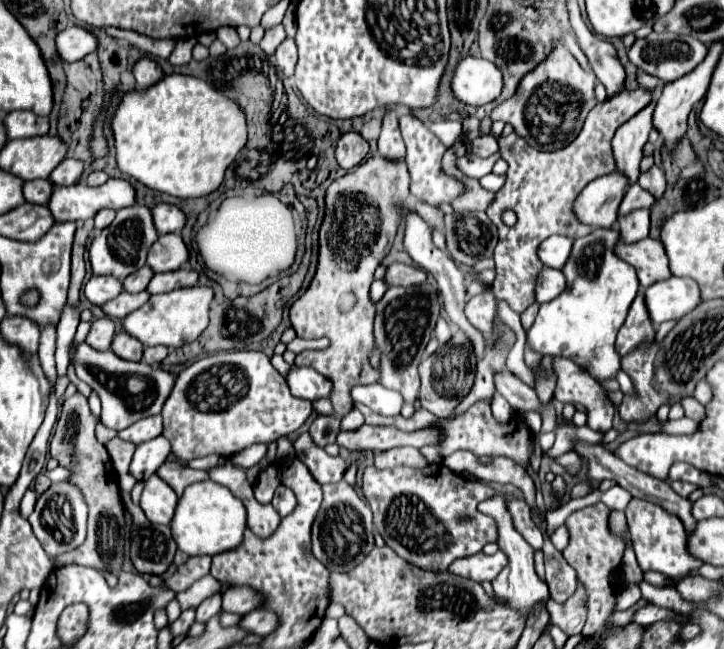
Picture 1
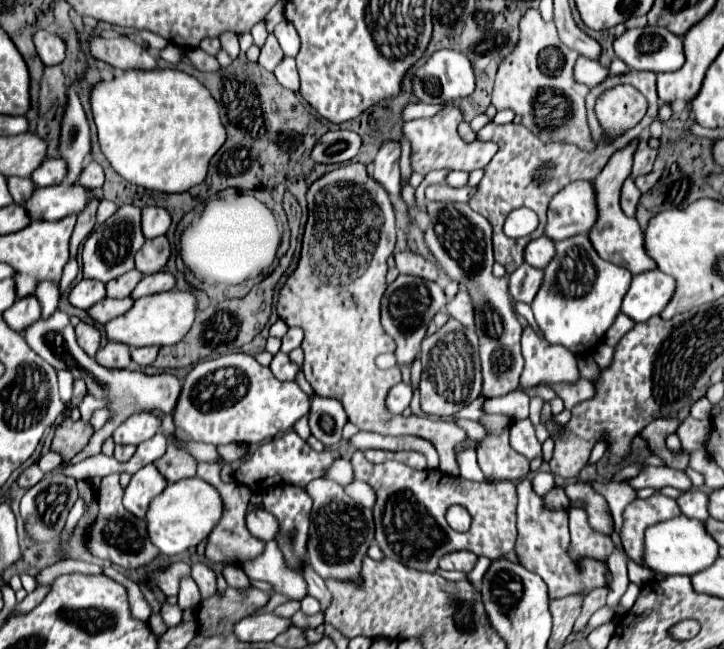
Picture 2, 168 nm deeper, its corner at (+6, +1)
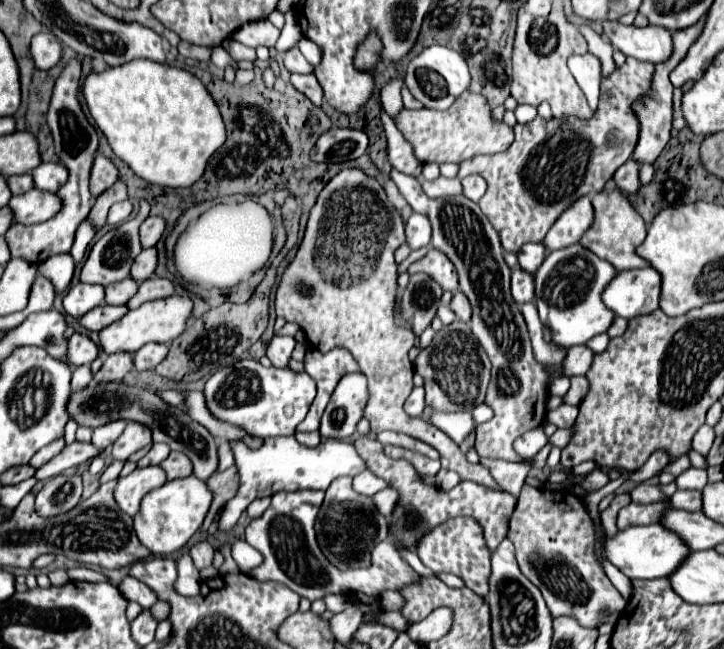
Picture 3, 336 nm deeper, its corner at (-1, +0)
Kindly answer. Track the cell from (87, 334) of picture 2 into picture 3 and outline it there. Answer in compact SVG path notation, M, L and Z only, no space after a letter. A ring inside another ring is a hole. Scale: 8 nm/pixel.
M73 333L71 339L69 339L69 347L67 347L67 359L65 363L75 369L79 365L89 365L93 363L97 357L97 345L85 337L85 335L79 335L79 333Z

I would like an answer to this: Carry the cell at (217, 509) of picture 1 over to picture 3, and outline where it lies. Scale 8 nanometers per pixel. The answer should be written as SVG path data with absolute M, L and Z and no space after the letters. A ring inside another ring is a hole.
M189 475L187 479L167 481L163 487L149 491L147 497L141 499L141 507L137 515L133 515L133 527L139 541L153 553L153 555L171 555L177 553L191 535L201 527L209 507L211 507L211 491L207 483Z

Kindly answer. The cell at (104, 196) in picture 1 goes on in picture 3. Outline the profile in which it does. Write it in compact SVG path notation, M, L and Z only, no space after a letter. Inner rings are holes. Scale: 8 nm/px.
M31 189L23 195L13 195L7 205L13 211L13 221L23 225L51 219L61 209L61 201L55 193L43 193L39 189Z

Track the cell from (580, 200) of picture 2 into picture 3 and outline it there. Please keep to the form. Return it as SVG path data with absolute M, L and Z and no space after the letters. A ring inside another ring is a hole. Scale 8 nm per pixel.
M587 197L577 199L549 229L549 233L543 239L543 245L547 253L555 249L565 249L567 245L573 245L581 239L581 235L591 227L593 223L593 207Z

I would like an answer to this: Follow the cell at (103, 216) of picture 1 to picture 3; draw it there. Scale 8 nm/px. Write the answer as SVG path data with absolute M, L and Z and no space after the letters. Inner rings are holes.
M121 201L121 203L115 203L115 205L109 209L109 215L107 215L107 225L109 225L109 227L117 227L117 225L121 225L123 221L127 221L127 219L129 219L131 211L133 211L131 201Z

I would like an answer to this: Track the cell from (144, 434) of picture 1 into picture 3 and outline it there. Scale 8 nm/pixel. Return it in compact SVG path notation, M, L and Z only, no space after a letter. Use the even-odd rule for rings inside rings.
M127 423L123 435L113 443L111 455L115 461L127 461L135 451L151 443L151 431L141 423Z

